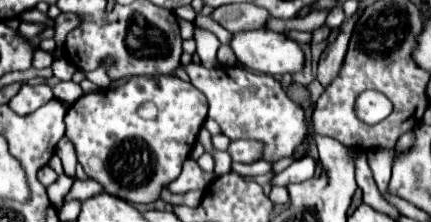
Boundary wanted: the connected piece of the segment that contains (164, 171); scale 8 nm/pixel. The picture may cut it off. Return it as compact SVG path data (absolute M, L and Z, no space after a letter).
M132 76L126 84L118 86L118 88L106 88L106 90L98 90L98 92L90 92L90 94L82 94L66 112L66 136L74 142L74 148L76 148L76 154L78 154L78 162L82 164L84 172L98 180L100 186L104 188L104 192L110 192L112 196L118 196L126 202L132 202L132 204L152 204L160 198L162 190L174 180L180 176L180 170L182 170L182 164L184 160L190 156L194 144L196 144L196 138L198 138L198 132L202 128L202 92L198 92L190 82L182 82L178 80L176 76L156 76L156 78L144 78L144 76Z

